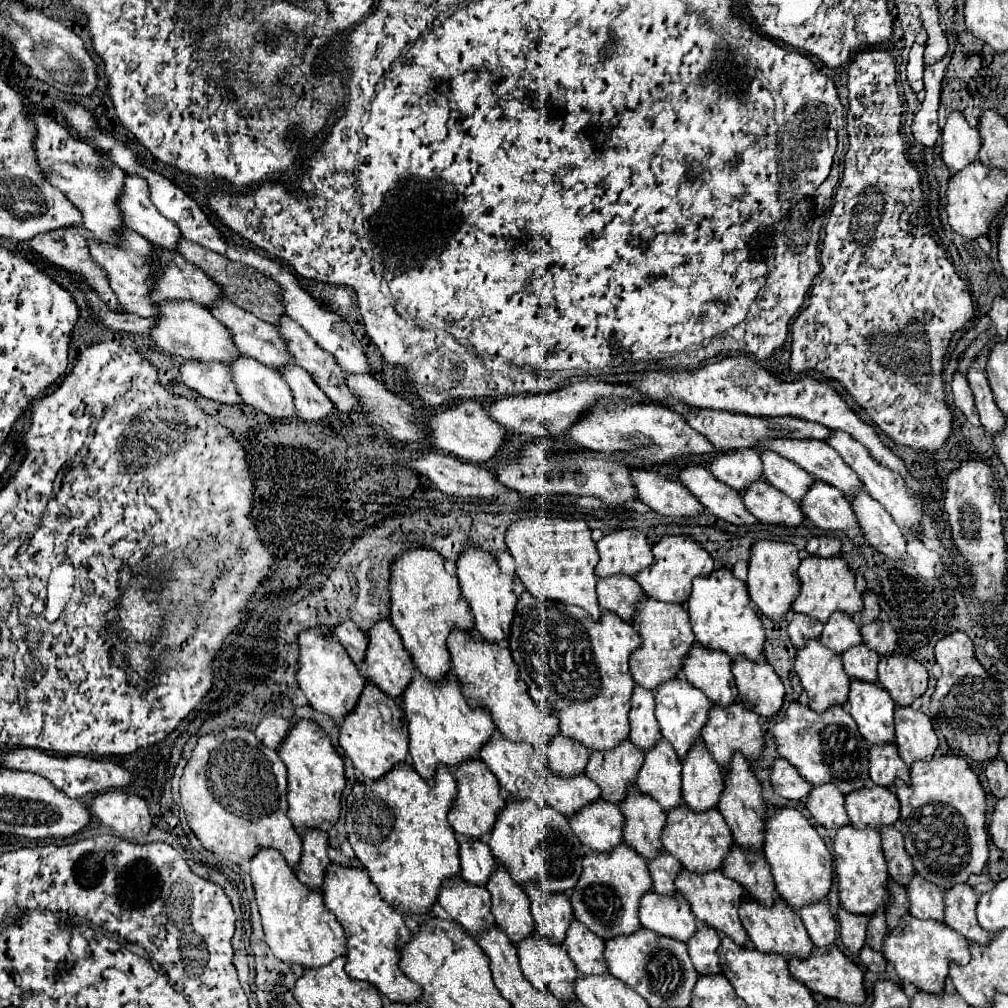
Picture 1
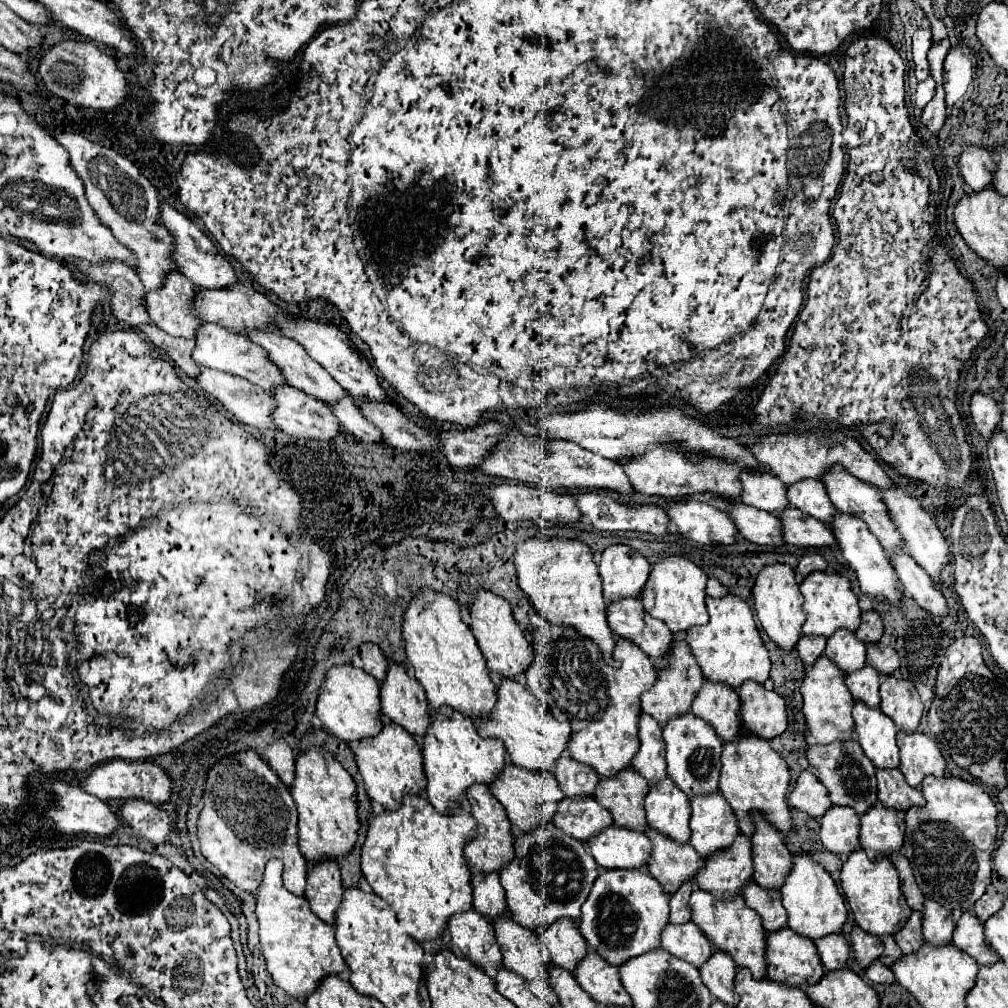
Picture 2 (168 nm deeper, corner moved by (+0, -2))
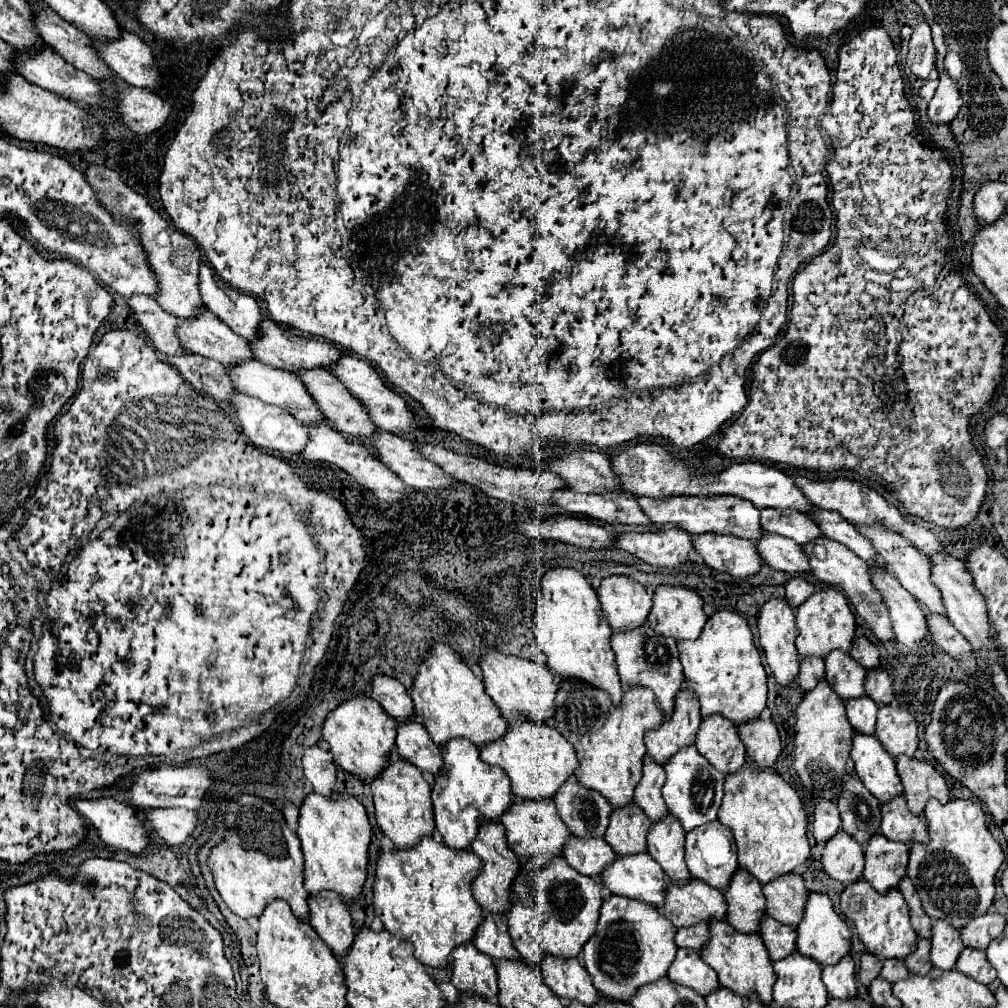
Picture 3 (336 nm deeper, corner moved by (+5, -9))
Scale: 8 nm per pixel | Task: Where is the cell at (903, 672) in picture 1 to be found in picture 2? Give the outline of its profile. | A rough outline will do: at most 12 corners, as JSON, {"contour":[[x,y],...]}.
{"contour":[[881,677],[879,707],[915,731],[923,701],[911,679]]}

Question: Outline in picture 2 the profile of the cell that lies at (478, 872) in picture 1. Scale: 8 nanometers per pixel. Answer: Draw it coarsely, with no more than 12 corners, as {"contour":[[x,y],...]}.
{"contour":[[497,873],[473,877],[473,907],[487,919],[505,911]]}

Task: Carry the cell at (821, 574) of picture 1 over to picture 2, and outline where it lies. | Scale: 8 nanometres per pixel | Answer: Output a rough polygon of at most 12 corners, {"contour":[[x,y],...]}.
{"contour":[[839,573],[801,581],[805,635],[855,631],[861,609]]}

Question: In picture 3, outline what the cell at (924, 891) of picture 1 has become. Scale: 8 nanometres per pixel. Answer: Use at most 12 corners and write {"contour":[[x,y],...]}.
{"contour":[[944,920],[932,926],[932,964],[952,970],[964,944]]}

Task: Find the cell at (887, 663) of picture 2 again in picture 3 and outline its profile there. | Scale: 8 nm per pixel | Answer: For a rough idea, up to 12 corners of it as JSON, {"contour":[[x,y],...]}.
{"contour":[[884,668],[866,672],[866,696],[892,702],[892,678]]}

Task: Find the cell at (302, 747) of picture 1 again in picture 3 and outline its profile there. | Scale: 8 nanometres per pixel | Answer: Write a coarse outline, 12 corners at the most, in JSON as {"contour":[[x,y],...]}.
{"contour":[[348,794],[300,808],[304,886],[360,896],[370,822]]}

